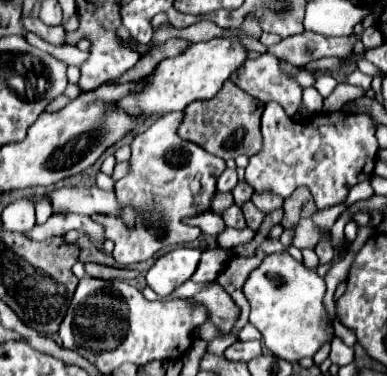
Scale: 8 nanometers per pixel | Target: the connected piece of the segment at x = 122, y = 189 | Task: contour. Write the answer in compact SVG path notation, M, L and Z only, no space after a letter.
M172 112L172 114L162 116L146 132L136 134L132 144L130 144L132 154L128 160L130 162L128 174L114 184L114 192L116 192L116 198L120 200L120 204L130 204L132 208L136 208L138 214L136 214L134 228L128 228L120 216L96 214L96 222L106 228L106 238L110 238L114 242L114 260L122 266L144 262L150 256L154 256L162 246L176 246L176 244L184 244L184 242L194 242L200 236L200 230L184 224L184 218L196 216L204 210L210 210L210 200L216 192L216 176L220 176L220 172L226 168L226 164L224 164L224 160L202 150L200 146L196 146L192 142L184 142L182 138L178 138L176 130L180 126L180 118L182 118L182 112Z

